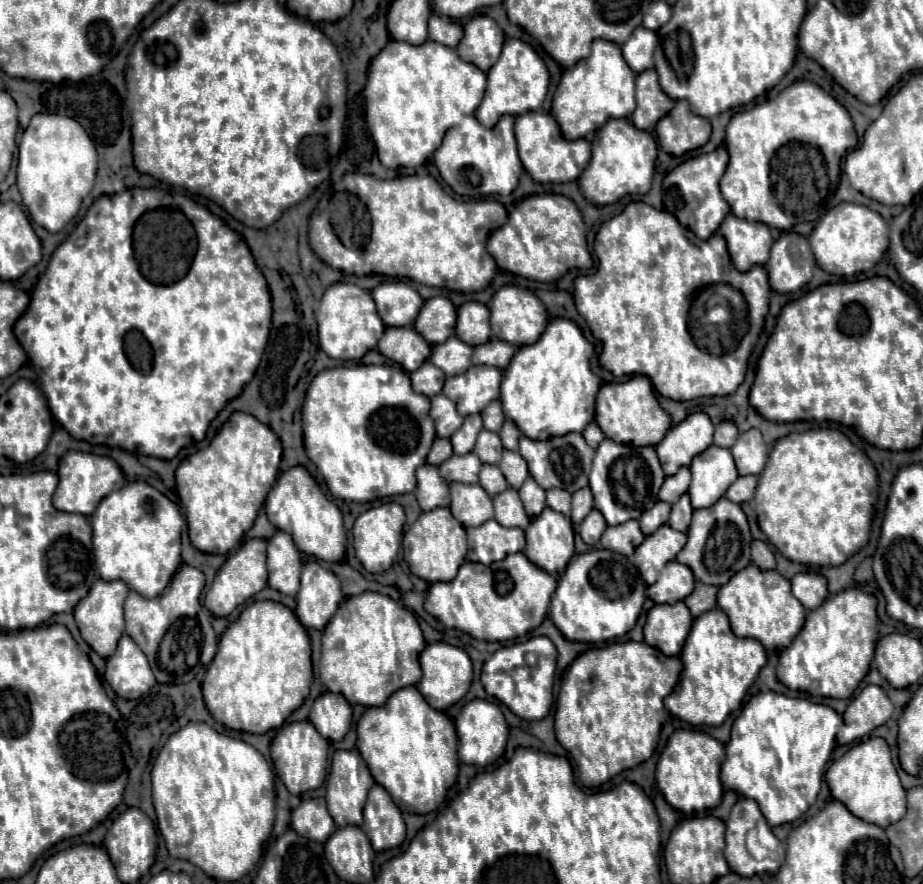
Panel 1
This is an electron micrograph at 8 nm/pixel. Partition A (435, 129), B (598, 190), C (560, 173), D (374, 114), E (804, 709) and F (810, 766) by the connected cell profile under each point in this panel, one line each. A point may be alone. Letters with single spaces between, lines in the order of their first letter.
A D
B
C
E F

